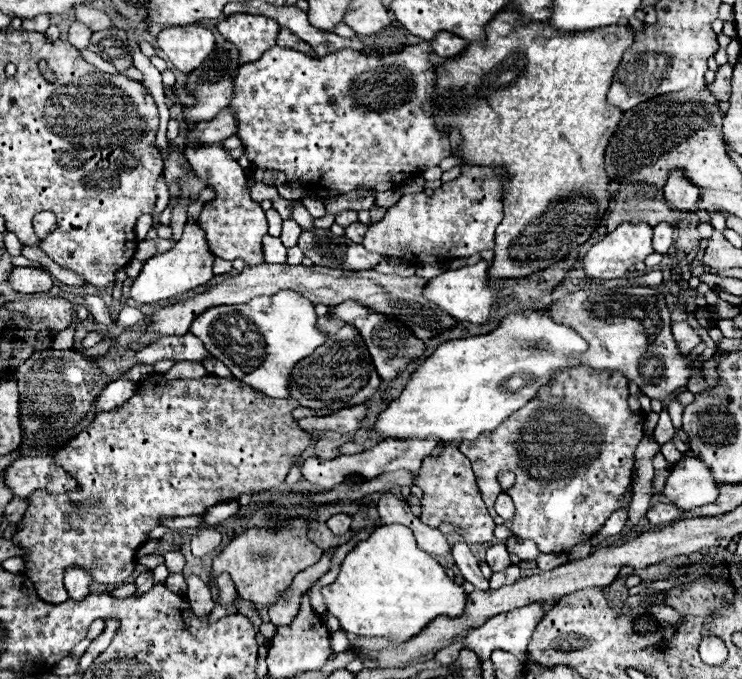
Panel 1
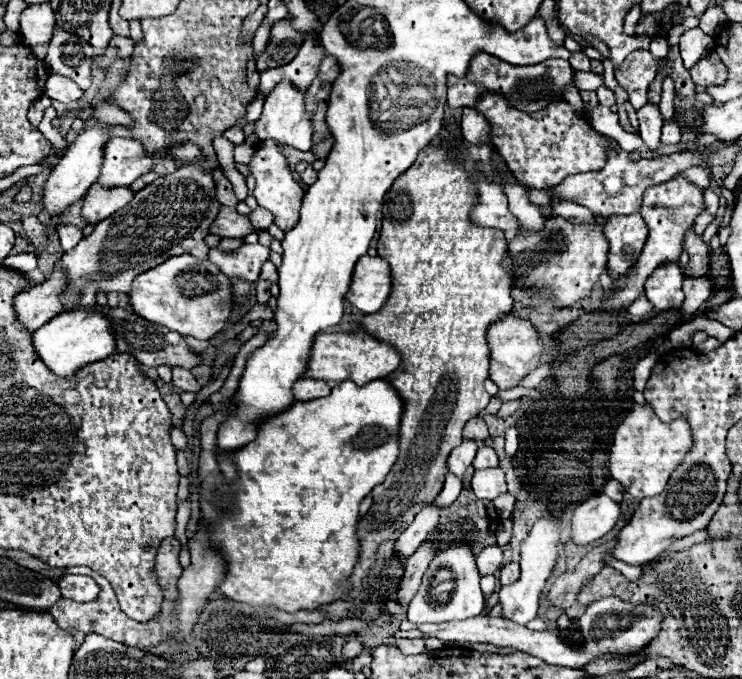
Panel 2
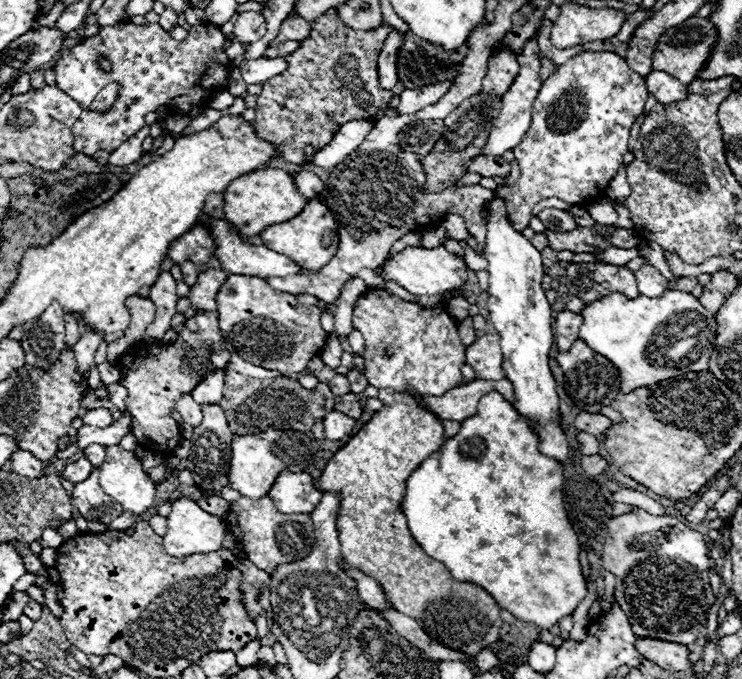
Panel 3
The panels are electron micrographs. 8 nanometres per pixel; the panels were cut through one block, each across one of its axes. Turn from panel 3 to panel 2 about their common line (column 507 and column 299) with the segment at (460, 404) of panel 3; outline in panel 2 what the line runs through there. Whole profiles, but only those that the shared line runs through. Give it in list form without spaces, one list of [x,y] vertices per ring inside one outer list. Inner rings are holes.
[[[296,380],[292,386],[292,392],[298,400],[312,400],[312,398],[322,398],[330,394],[330,386],[322,380]]]

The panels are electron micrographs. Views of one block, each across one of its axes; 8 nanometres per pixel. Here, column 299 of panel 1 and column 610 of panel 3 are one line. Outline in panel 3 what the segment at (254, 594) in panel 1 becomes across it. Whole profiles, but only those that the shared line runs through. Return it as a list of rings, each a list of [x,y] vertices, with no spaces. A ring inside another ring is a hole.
[[[638,508],[628,514],[610,518],[606,530],[608,534],[602,548],[602,568],[616,576],[614,598],[620,604],[620,610],[626,614],[634,634],[638,638],[668,640],[684,646],[694,644],[702,626],[708,620],[708,612],[714,602],[714,592],[708,580],[712,560],[708,556],[704,536],[682,524],[678,518],[652,516]]]

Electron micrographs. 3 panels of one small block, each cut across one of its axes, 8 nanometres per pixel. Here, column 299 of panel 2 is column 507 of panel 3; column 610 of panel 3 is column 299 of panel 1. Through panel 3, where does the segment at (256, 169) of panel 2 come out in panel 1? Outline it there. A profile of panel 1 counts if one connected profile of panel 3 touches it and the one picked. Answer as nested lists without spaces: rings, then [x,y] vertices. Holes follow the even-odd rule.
[[[430,42],[410,44],[410,46],[406,46],[398,54],[388,54],[388,56],[380,56],[380,58],[378,56],[366,56],[366,54],[354,52],[350,48],[340,50],[336,54],[330,54],[330,56],[324,56],[324,58],[308,58],[302,52],[280,48],[280,46],[270,48],[268,52],[264,52],[264,56],[258,62],[240,66],[238,76],[236,76],[236,92],[234,92],[230,108],[236,112],[236,118],[238,118],[240,130],[238,130],[236,136],[246,146],[244,154],[248,156],[248,160],[254,166],[264,166],[264,168],[270,168],[270,170],[284,172],[288,182],[296,182],[298,180],[298,182],[304,182],[304,184],[312,184],[316,188],[334,188],[334,190],[340,190],[342,194],[352,192],[356,188],[368,188],[368,190],[376,190],[376,192],[386,192],[386,190],[396,188],[404,180],[408,180],[410,174],[418,176],[424,170],[428,170],[432,166],[438,166],[444,158],[452,156],[452,152],[450,152],[448,136],[444,136],[442,130],[436,128],[436,120],[432,118],[436,102],[430,102],[430,100],[436,98],[436,84],[438,84],[438,76],[436,76],[434,64],[428,60],[428,56],[432,52],[434,50],[432,50]]]

